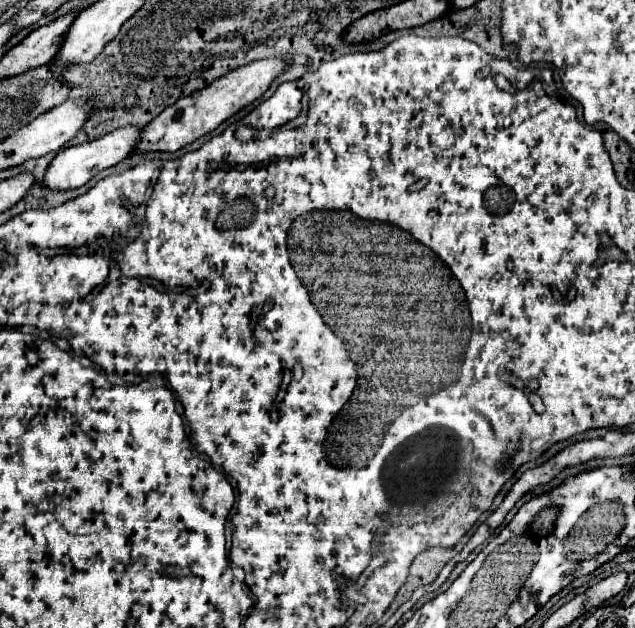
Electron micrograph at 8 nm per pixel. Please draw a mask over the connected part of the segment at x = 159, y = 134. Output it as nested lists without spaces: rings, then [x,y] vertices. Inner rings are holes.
[[[272,57],[272,59],[262,59],[262,61],[252,61],[220,79],[216,79],[212,85],[178,99],[174,105],[166,107],[158,117],[154,117],[140,133],[140,143],[136,143],[134,153],[148,153],[148,151],[168,151],[174,153],[182,149],[184,145],[190,145],[192,141],[200,139],[202,135],[214,131],[220,123],[236,115],[242,107],[250,105],[256,101],[274,81],[284,71],[286,61],[282,57]]]

